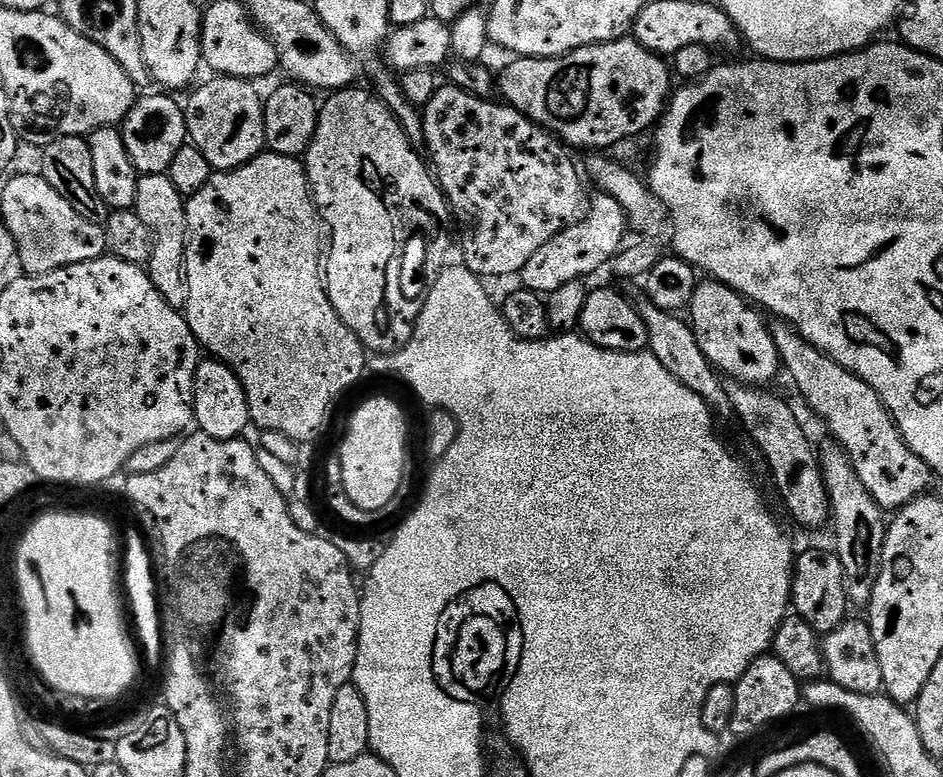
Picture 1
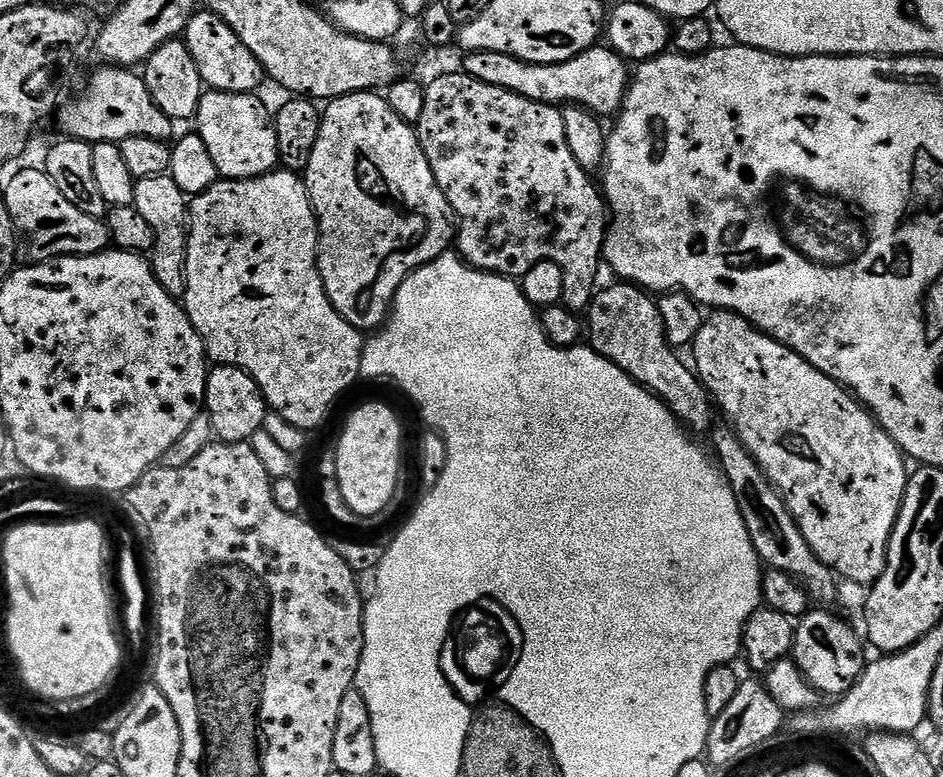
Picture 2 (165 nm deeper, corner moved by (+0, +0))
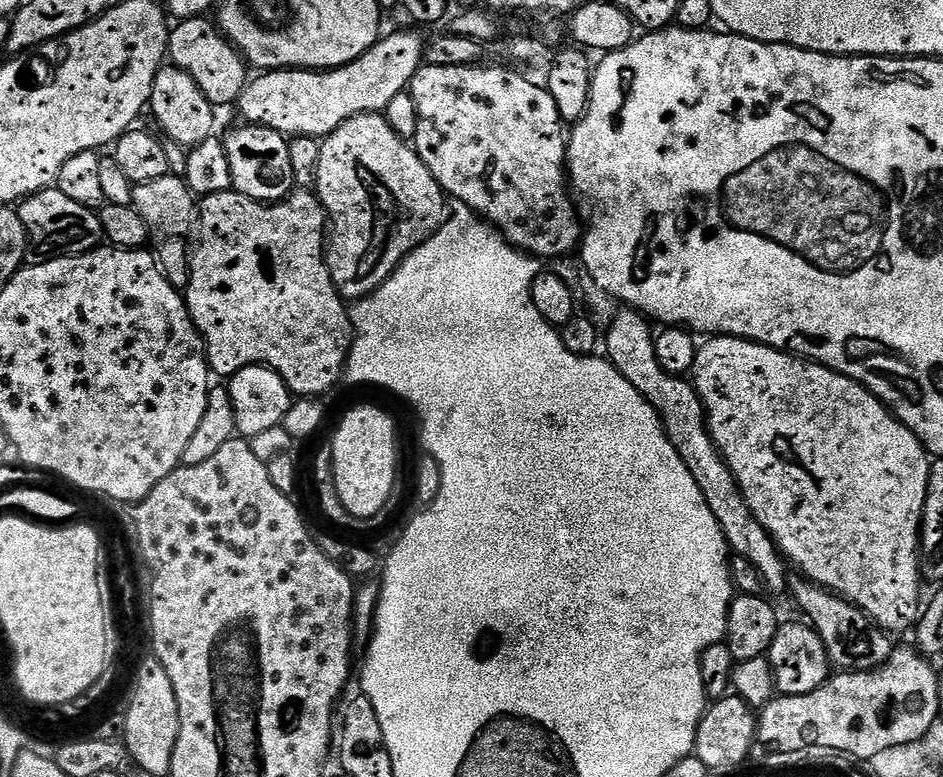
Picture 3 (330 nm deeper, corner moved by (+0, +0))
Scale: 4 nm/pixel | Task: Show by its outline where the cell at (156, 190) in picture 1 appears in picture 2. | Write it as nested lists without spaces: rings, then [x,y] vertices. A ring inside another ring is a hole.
[[[141,176],[136,180],[132,204],[150,222],[154,242],[150,253],[152,273],[158,278],[162,290],[177,298],[186,290],[186,258],[188,257],[188,224],[186,223],[186,197],[171,176]]]

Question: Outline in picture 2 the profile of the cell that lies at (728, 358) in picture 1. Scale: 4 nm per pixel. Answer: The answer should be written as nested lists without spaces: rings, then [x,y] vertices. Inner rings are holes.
[[[716,310],[705,315],[702,330],[698,330],[698,338],[690,345],[691,352],[693,358],[696,359],[694,371],[707,388],[708,395],[718,405],[719,411],[721,408],[728,415],[729,421],[727,420],[727,423],[732,431],[746,446],[746,450],[750,450],[750,454],[756,459],[758,466],[762,466],[762,470],[770,478],[770,482],[784,497],[790,514],[796,519],[806,542],[812,547],[812,553],[826,567],[831,568],[841,577],[849,576],[856,584],[873,585],[886,566],[888,543],[899,516],[900,507],[903,504],[903,496],[906,494],[910,475],[910,468],[904,465],[906,457],[894,442],[894,438],[890,438],[890,434],[876,421],[876,417],[843,384],[830,379],[826,374],[822,374],[822,370],[818,370],[810,362],[806,362],[806,358],[802,358],[793,348],[779,344],[773,336],[767,336],[765,332],[761,332],[759,328],[754,327],[752,323],[739,316],[737,312]]]

